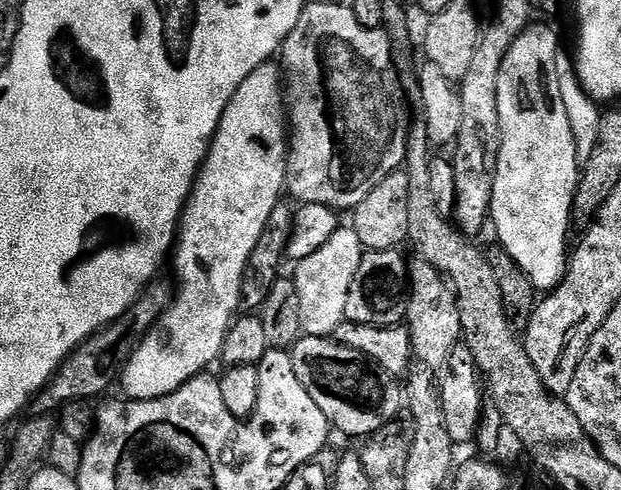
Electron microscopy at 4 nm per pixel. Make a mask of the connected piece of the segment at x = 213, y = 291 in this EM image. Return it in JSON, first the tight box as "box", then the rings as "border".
{"box":[119,62,287,400],"border":[[[270,62],[259,66],[259,70],[251,70],[243,86],[235,90],[227,110],[223,110],[217,133],[209,144],[209,153],[193,181],[193,191],[181,211],[175,251],[171,256],[171,264],[173,260],[177,267],[175,299],[125,363],[119,388],[125,391],[122,393],[128,399],[154,400],[171,394],[191,377],[202,375],[208,364],[218,363],[229,326],[241,308],[243,270],[247,270],[247,258],[251,258],[251,250],[255,250],[255,242],[259,242],[271,210],[282,203],[286,159],[287,105],[283,95],[283,72],[276,63]]]}

